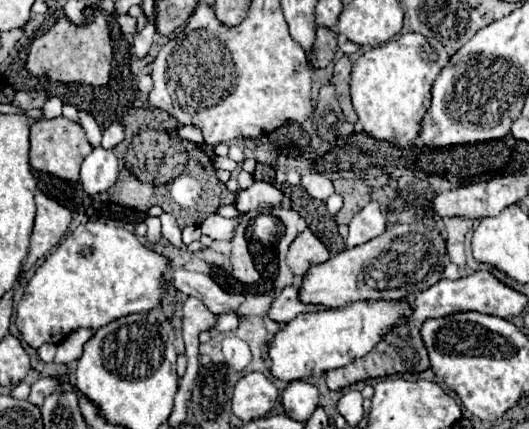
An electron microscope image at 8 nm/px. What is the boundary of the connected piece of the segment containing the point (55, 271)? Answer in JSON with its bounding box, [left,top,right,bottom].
[16,221,168,349]

